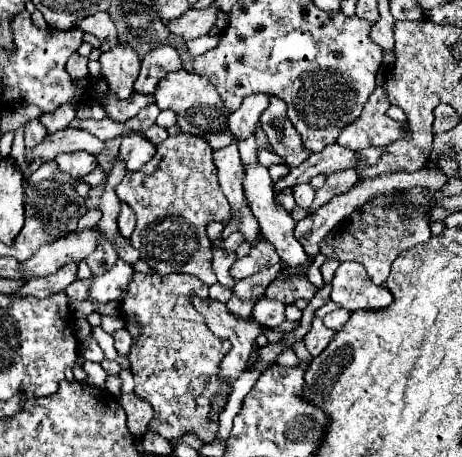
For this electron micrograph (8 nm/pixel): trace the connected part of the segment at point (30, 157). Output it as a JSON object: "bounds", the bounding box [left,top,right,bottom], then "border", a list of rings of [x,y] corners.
{"bounds":[25,129,105,165],"border":[[[61,129],[51,135],[47,135],[37,147],[25,149],[25,163],[31,165],[35,159],[51,161],[59,153],[75,153],[75,151],[87,151],[91,155],[99,155],[103,151],[105,143],[97,137],[91,137],[87,131],[79,129]]]}

